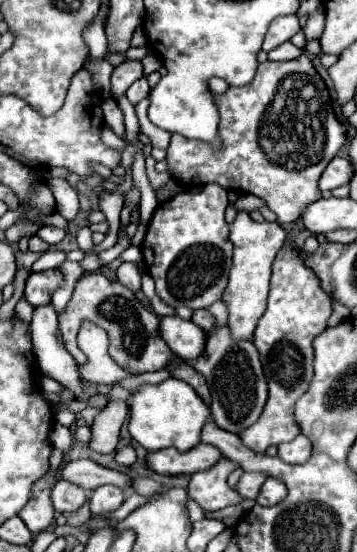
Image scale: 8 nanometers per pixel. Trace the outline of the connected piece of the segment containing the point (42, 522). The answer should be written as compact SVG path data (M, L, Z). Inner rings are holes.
M53 448L53 454L49 460L51 460L51 470L33 484L29 502L17 514L33 534L39 534L41 530L45 530L55 518L55 510L49 504L49 492L51 492L51 484L55 484L55 480L57 480L57 476L55 476L57 466L61 466L61 462L63 462L61 450Z

